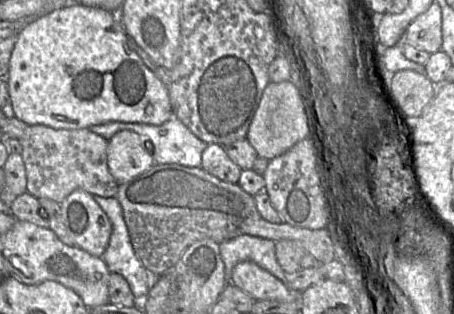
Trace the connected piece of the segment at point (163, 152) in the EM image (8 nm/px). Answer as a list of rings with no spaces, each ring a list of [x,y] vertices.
[[[172,116],[168,121],[159,126],[114,121],[93,125],[88,129],[107,141],[118,131],[134,131],[142,136],[143,141],[148,139],[152,143],[152,156],[155,164],[179,164],[187,167],[201,167],[202,153],[207,147],[207,143],[196,137],[176,116]]]

